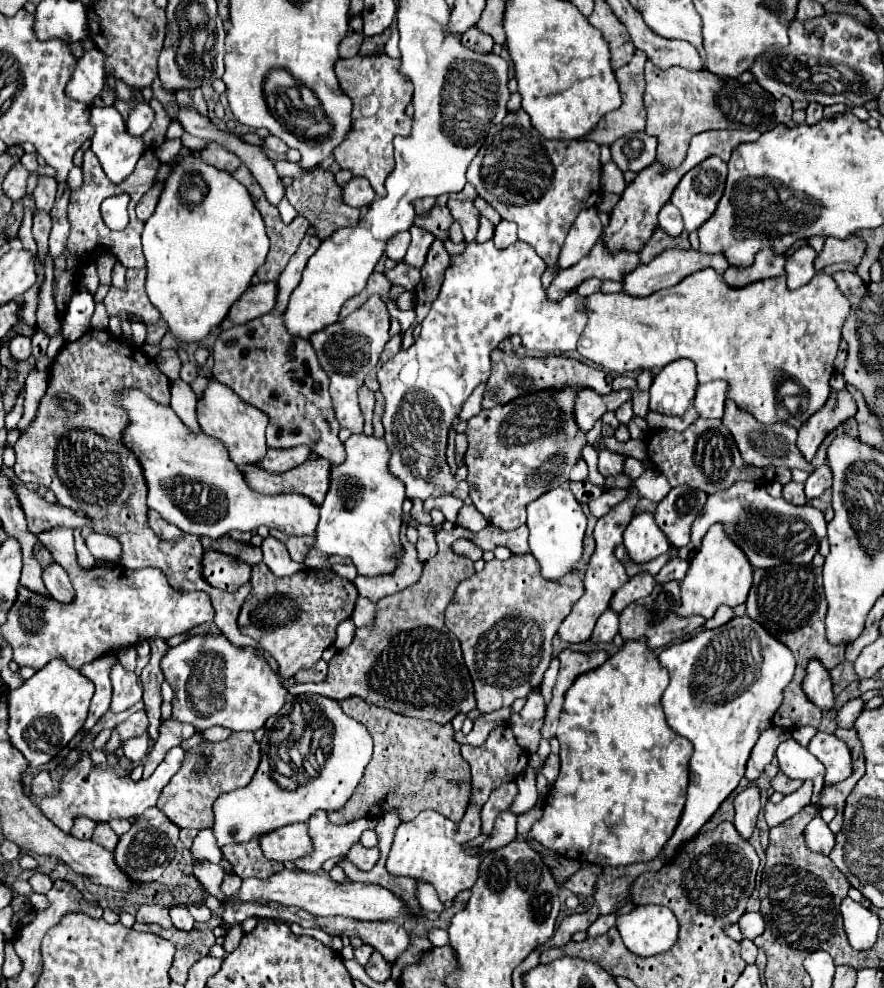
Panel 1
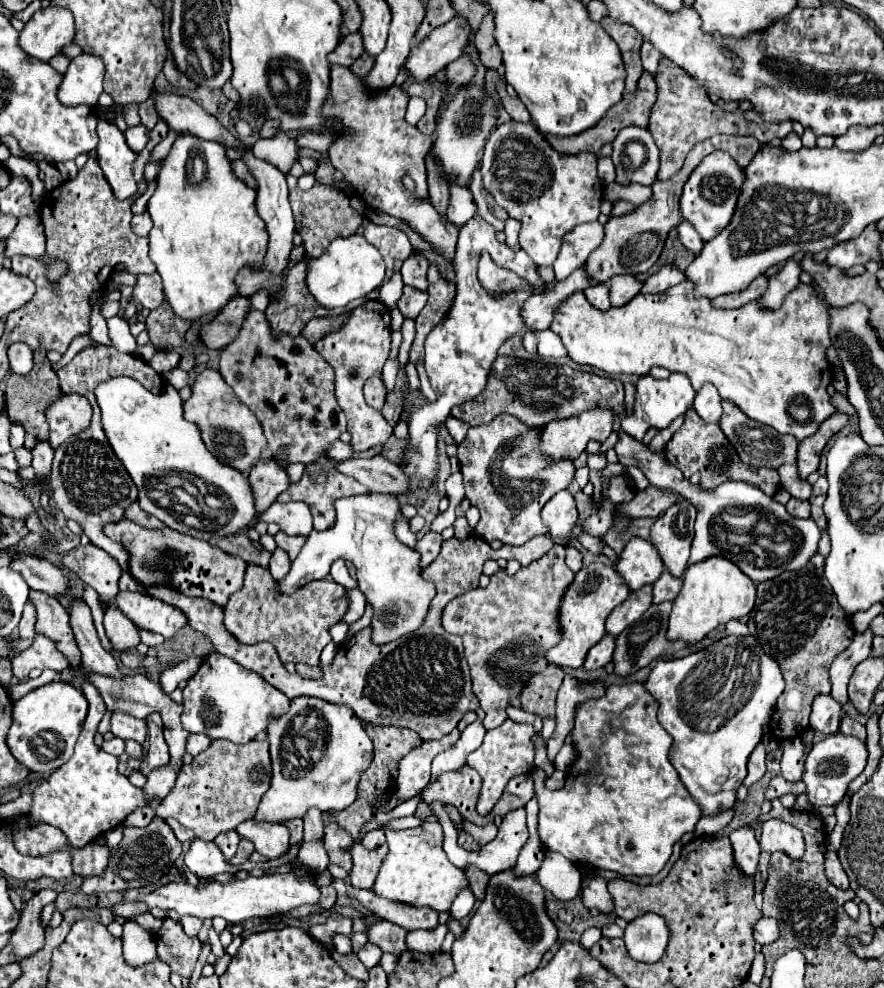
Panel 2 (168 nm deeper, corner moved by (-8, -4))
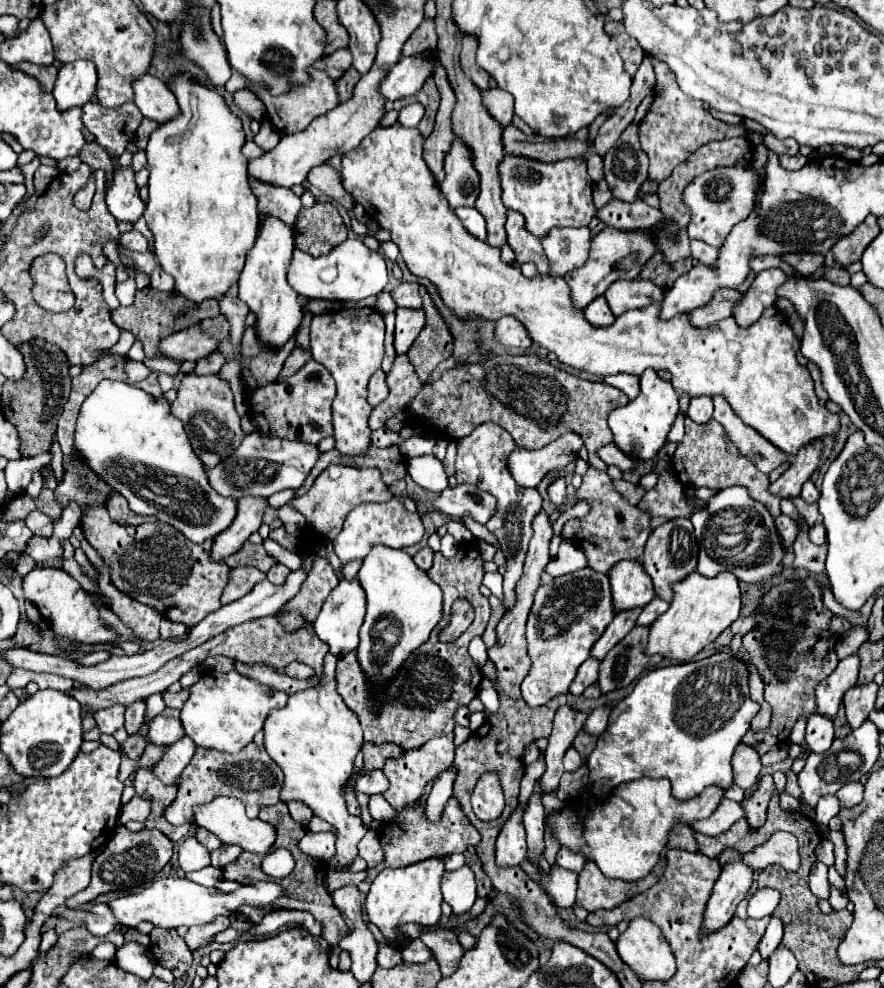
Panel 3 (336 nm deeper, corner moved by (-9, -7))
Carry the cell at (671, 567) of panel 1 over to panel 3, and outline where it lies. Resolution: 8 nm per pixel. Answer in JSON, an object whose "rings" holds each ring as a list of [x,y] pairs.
{"rings":[[[653,598],[653,600],[641,610],[641,614],[639,614],[639,618],[637,618],[637,626],[651,626],[653,620],[655,620],[657,616],[661,616],[667,608],[669,608],[669,602],[661,600],[661,598]]]}

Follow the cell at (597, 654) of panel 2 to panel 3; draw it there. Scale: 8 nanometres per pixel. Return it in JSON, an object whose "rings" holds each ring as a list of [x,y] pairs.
{"rings":[[[595,658],[585,660],[585,662],[581,664],[581,668],[577,670],[577,676],[575,676],[573,684],[569,686],[569,692],[575,694],[575,696],[583,694],[583,690],[585,690],[587,686],[591,686],[591,684],[597,682],[597,676],[599,676],[599,660],[595,660]]]}

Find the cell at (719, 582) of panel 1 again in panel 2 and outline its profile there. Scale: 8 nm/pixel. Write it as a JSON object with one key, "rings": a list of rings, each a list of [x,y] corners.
{"rings":[[[708,557],[708,561],[690,565],[684,573],[684,585],[680,589],[680,595],[674,599],[668,623],[668,639],[684,639],[688,643],[696,643],[718,625],[748,615],[754,607],[754,599],[754,581],[748,575],[744,575],[740,567],[732,561],[724,557]]]}

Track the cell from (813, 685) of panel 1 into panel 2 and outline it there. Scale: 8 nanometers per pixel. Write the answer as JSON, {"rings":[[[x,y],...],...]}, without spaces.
{"rings":[[[830,695],[816,697],[810,715],[810,727],[814,731],[834,733],[840,727],[840,719],[842,719],[842,707]]]}

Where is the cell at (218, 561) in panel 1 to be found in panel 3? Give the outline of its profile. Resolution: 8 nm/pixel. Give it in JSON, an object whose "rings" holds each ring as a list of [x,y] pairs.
{"rings":[[[85,508],[81,530],[103,562],[109,564],[111,584],[133,600],[155,608],[167,620],[193,628],[207,614],[221,608],[219,596],[229,580],[229,566],[209,558],[211,540],[193,544],[173,526],[161,522],[121,526],[109,518],[105,508]]]}

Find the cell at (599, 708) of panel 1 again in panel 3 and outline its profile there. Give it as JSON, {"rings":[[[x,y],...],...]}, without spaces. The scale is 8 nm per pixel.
{"rings":[[[641,778],[609,794],[607,802],[597,802],[589,794],[579,802],[579,814],[573,814],[573,806],[565,806],[559,814],[553,814],[549,824],[557,834],[561,846],[581,852],[591,858],[607,878],[619,878],[625,882],[645,878],[653,866],[659,862],[661,850],[665,850],[669,830],[675,824],[691,824],[693,820],[703,820],[715,812],[723,800],[723,788],[707,788],[701,796],[685,802],[671,800],[671,782]]]}

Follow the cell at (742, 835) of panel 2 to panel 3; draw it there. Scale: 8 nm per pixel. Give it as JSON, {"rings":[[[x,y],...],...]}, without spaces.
{"rings":[[[741,860],[723,868],[719,880],[713,886],[713,894],[703,914],[701,936],[717,932],[733,918],[733,912],[737,904],[745,898],[747,890],[751,888],[751,882],[753,882],[753,870],[747,868]]]}

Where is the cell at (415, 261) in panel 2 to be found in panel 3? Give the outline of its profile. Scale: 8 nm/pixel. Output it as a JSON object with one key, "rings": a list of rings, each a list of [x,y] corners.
{"rings":[[[401,282],[397,288],[393,288],[391,298],[395,300],[397,308],[409,308],[409,310],[417,310],[421,308],[421,296],[419,296],[419,284],[405,284]]]}

